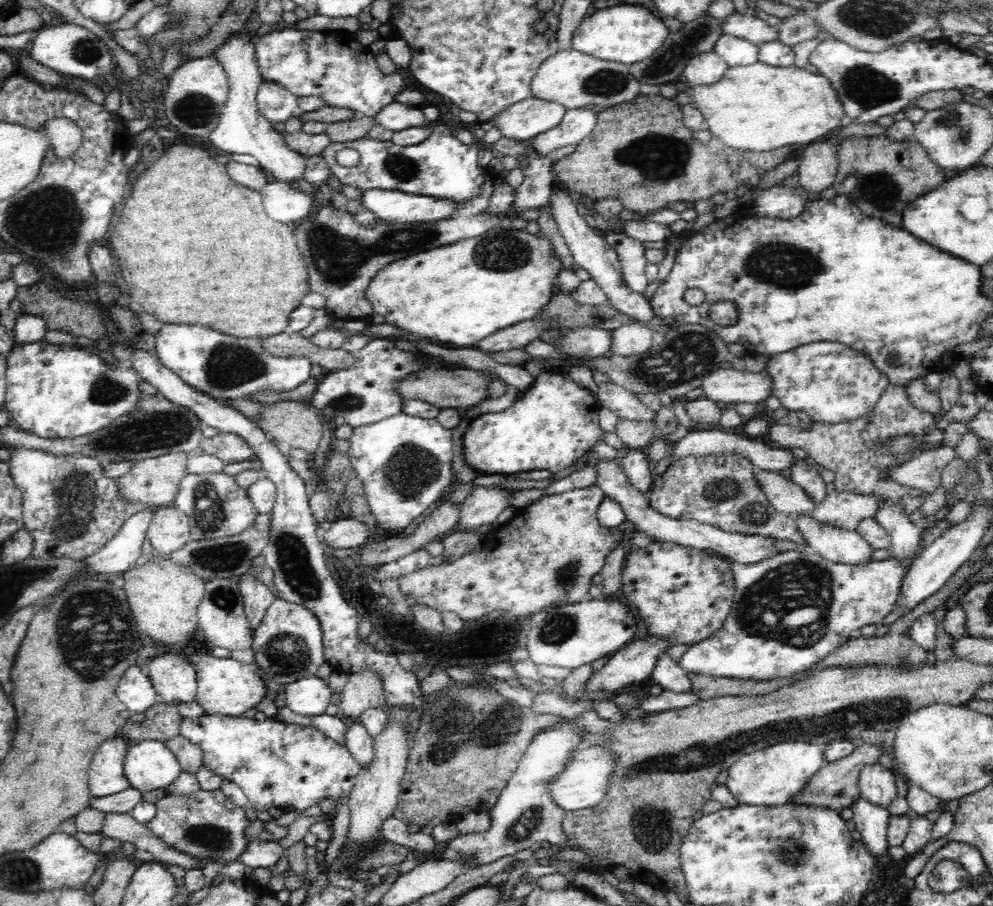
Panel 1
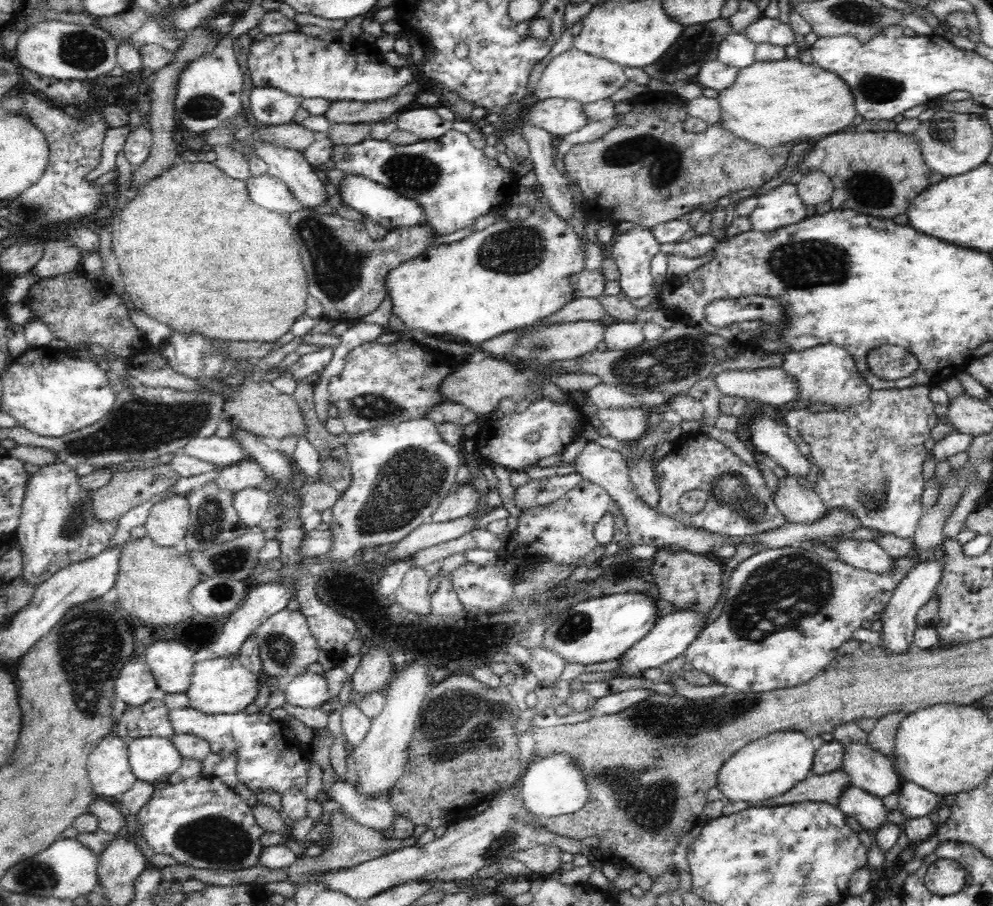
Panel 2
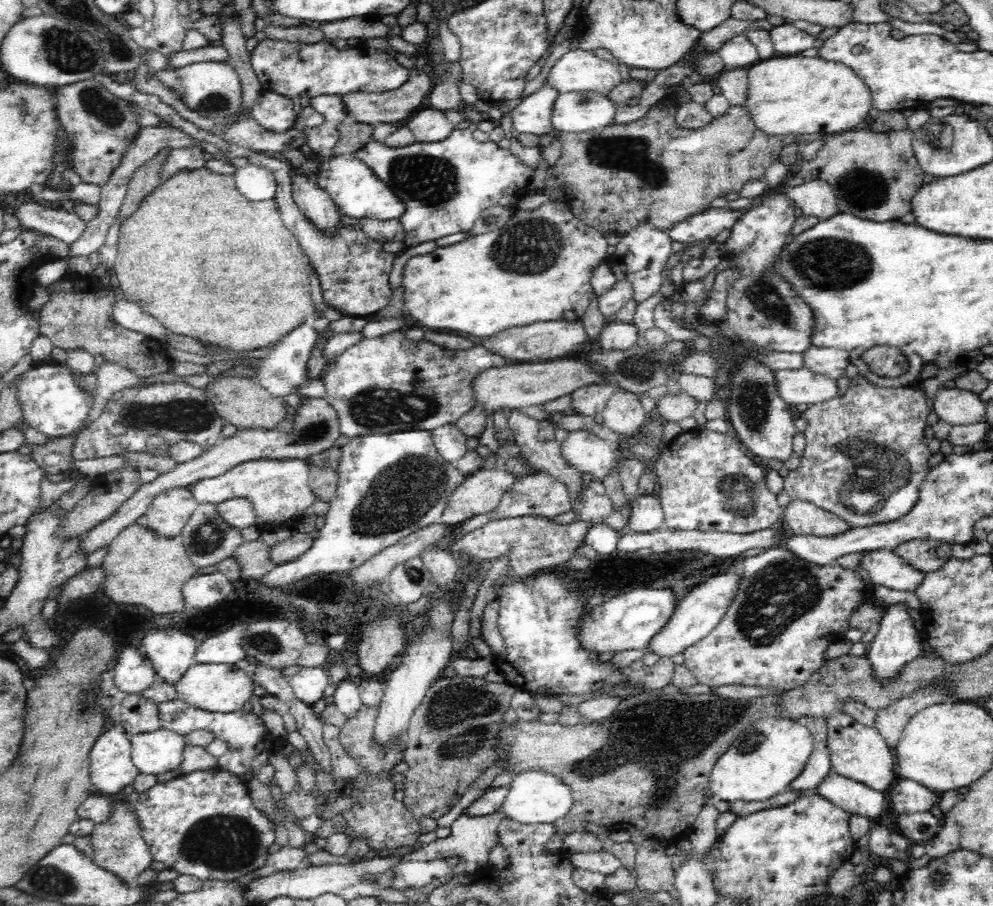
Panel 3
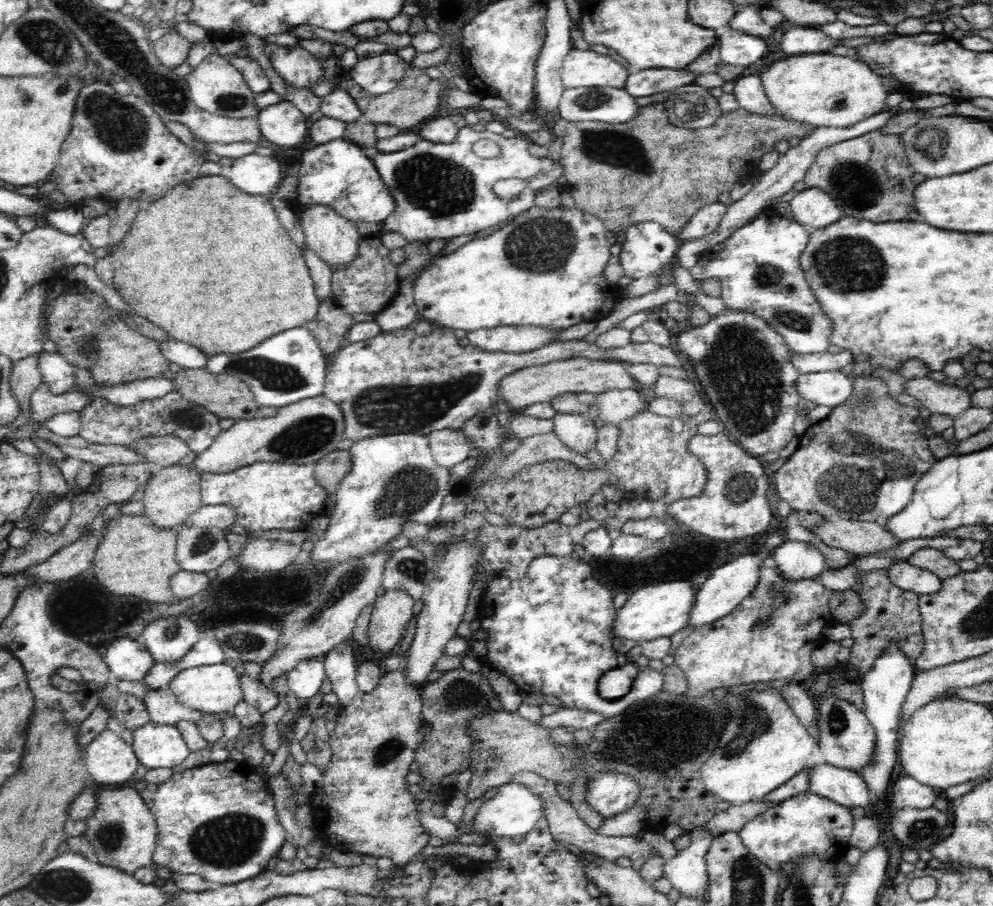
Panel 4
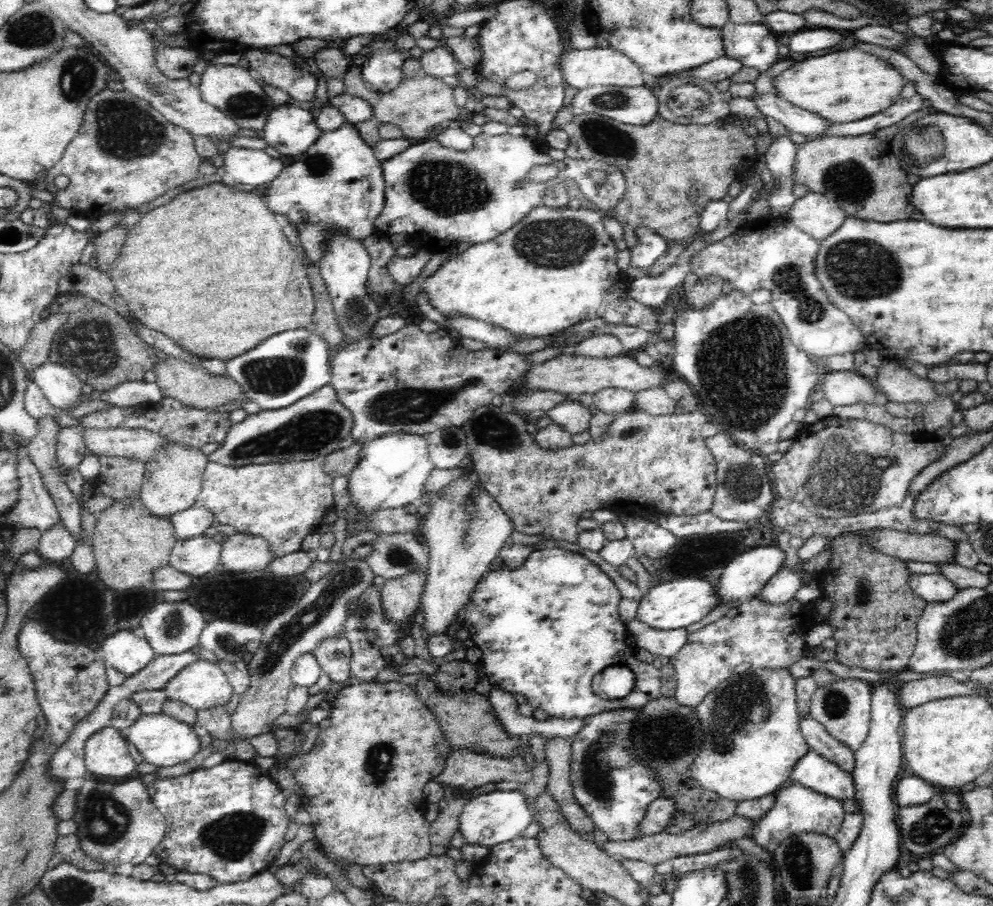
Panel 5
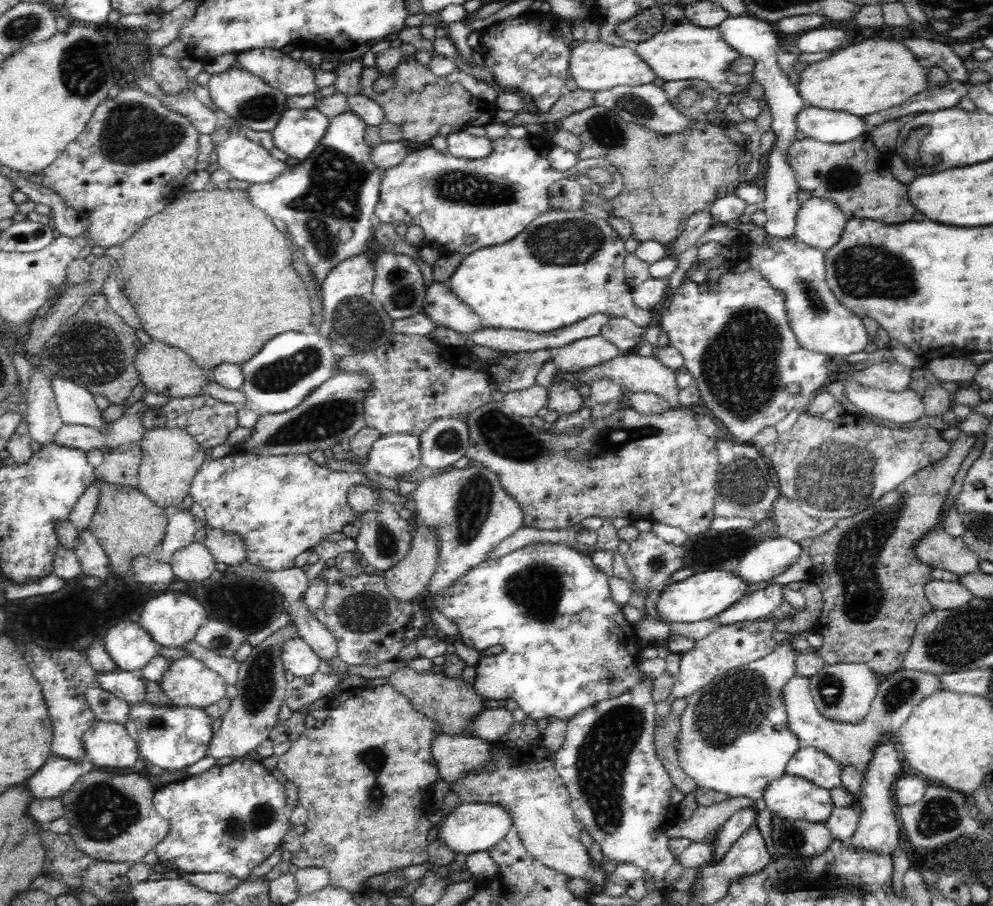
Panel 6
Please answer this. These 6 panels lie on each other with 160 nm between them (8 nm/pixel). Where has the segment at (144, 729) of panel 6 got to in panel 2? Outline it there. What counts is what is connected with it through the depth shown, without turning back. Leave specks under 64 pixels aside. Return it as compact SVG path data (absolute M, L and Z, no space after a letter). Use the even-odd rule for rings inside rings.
M133 738L128 749L129 765L137 780L154 784L172 776L183 758L170 738Z

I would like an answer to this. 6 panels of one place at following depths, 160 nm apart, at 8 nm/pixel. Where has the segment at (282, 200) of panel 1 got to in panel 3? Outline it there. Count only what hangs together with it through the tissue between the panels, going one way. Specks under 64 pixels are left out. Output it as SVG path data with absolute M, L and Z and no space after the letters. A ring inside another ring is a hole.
M250 163L234 172L235 184L244 198L251 201L272 200L277 193L275 174L266 167Z

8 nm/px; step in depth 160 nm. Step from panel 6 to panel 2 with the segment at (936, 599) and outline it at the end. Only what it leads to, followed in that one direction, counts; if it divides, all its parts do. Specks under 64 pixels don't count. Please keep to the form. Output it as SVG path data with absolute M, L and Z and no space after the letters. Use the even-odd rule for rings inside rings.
M844 540L836 546L834 555L854 568L874 573L875 576L890 576L896 570L892 555L876 541Z

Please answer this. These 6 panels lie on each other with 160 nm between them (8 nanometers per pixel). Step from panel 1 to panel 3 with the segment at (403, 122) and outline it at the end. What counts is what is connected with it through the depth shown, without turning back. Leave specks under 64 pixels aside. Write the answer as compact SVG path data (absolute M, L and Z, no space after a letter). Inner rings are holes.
M433 108L419 110L403 124L413 132L415 142L438 142L448 138L454 130L445 112Z

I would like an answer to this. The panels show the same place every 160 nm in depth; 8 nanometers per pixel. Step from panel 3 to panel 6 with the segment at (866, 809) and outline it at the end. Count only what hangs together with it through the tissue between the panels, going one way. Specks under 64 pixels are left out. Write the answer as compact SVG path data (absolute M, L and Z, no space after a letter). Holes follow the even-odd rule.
M799 747L788 760L786 772L809 779L810 782L825 790L843 786L842 769L839 768L838 762L814 747Z

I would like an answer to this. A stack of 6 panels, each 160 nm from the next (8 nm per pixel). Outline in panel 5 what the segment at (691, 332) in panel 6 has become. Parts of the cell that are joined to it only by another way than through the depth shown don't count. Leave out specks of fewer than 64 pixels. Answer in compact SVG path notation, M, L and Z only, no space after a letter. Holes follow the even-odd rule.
M734 288L728 294L720 295L708 308L688 308L672 321L676 324L672 342L678 344L673 346L668 365L686 378L686 383L702 402L704 412L712 416L712 422L720 427L720 431L732 436L732 440L745 450L758 451L763 444L776 445L780 441L780 432L792 422L794 412L800 408L808 409L808 398L825 372L815 364L815 359L794 347L789 331L771 303L752 303L745 291Z

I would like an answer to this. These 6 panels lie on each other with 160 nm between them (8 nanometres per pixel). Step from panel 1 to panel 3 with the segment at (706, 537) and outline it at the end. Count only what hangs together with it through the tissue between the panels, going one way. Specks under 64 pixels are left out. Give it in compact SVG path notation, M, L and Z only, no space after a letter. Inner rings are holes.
M586 430L566 432L567 437L560 443L561 452L572 467L602 481L617 466L614 443Z

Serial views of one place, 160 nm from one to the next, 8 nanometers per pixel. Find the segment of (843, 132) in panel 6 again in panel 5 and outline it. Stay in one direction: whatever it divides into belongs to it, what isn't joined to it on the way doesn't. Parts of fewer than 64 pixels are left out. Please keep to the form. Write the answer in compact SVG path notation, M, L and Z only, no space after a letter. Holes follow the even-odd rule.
M776 92L753 93L750 98L756 103L758 111L764 117L774 118L781 125L786 126L790 133L804 134L808 140L814 135L828 132L829 126L832 124L830 121L818 117L818 114L803 110L781 96L778 97Z

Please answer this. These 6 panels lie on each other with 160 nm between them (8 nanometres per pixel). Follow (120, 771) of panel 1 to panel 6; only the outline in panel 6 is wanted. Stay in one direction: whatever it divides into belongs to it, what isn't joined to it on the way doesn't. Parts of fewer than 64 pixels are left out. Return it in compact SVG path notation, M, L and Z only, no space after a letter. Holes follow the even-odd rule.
M95 720L82 737L82 744L89 760L89 767L130 768L139 760L137 742L120 722Z

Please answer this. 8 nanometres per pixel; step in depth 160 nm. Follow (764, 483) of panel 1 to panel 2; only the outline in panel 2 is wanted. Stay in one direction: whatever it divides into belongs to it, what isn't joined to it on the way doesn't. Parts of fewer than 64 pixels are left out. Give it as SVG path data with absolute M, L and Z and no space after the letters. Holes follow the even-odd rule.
M790 475L778 479L773 501L786 520L792 523L810 524L828 512L822 499L812 489L806 489Z

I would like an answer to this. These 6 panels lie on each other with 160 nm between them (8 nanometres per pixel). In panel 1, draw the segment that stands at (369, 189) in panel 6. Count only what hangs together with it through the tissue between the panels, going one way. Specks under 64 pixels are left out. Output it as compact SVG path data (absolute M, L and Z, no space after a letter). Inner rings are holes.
M380 189L366 190L362 204L386 223L436 222L450 218L458 209L450 200Z

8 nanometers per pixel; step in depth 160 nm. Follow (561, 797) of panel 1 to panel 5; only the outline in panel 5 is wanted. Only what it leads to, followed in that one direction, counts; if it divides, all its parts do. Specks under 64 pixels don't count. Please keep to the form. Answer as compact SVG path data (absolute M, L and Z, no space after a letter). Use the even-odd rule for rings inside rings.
M495 790L470 800L460 814L458 832L466 839L466 844L492 847L522 836L531 824L531 813L527 809L526 798L518 790L502 792Z

